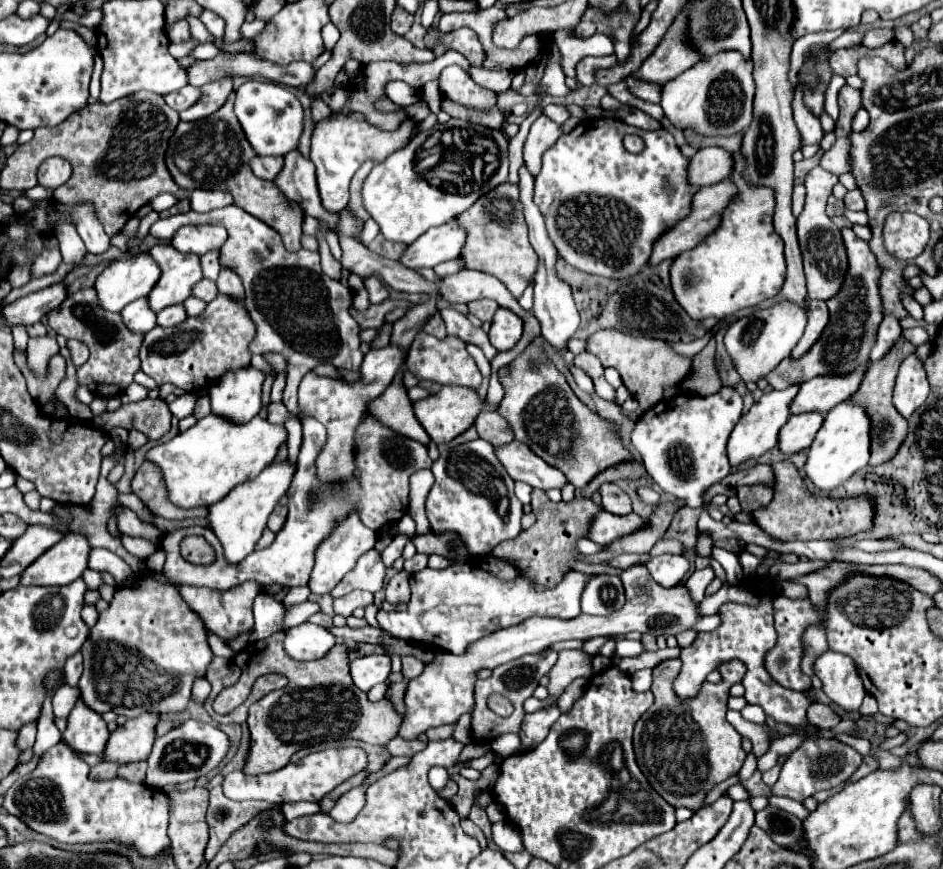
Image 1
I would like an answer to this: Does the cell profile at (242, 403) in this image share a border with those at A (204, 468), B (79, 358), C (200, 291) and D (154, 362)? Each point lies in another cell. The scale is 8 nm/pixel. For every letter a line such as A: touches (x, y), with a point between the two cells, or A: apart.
A: touches (231, 422)
B: apart
C: apart
D: touches (227, 372)

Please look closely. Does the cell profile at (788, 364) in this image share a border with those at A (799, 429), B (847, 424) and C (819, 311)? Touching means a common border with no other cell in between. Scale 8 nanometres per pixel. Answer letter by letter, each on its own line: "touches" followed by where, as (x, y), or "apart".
A: apart
B: apart
C: touches (818, 337)

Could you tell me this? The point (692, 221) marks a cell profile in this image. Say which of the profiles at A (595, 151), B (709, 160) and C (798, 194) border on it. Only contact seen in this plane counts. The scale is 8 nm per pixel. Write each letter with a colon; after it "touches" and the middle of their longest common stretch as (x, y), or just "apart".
A: touches (671, 226)
B: touches (714, 183)
C: apart

